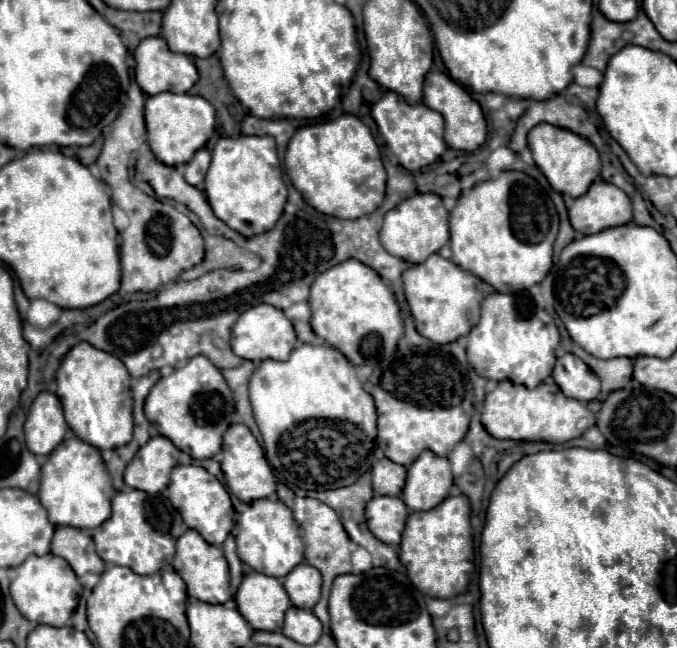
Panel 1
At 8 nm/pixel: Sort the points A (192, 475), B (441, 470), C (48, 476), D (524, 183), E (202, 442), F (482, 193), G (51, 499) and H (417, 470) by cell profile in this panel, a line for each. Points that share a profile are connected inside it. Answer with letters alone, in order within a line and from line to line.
A
B H
C G
D F
E

